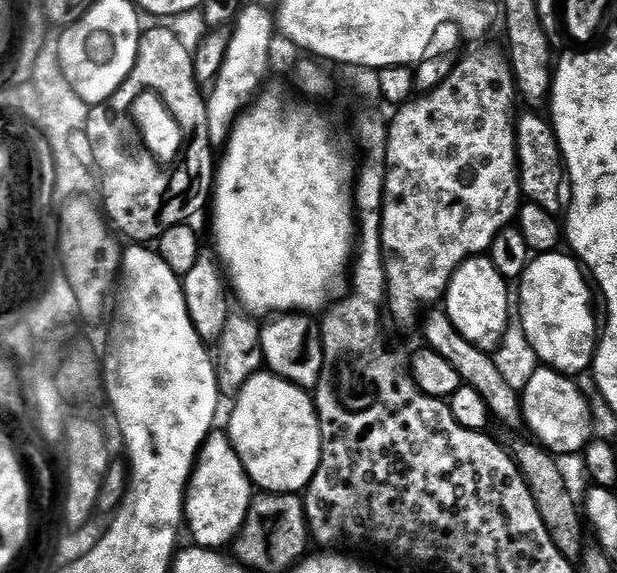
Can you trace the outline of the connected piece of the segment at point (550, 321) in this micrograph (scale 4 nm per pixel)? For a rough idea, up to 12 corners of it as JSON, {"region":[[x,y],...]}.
{"region":[[568,253],[520,278],[526,341],[550,370],[590,369],[590,279]]}

